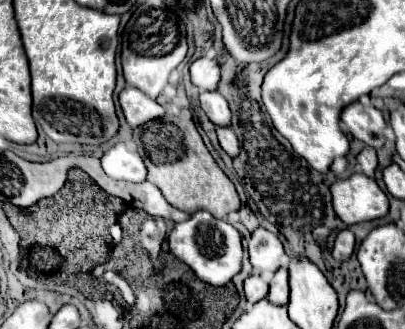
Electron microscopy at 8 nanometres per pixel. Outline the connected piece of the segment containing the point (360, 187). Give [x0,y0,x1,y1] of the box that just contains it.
[331,173,389,227]

